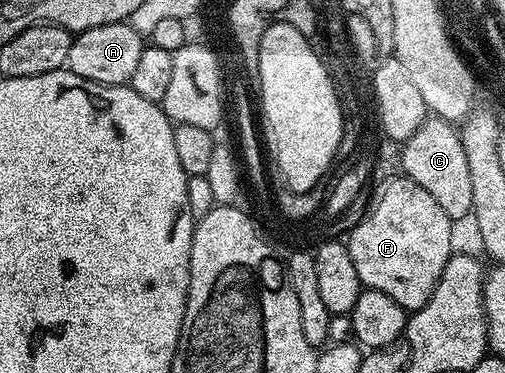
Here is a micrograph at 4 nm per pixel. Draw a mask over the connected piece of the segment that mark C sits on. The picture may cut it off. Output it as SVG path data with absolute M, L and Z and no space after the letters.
M431 115L404 141L400 148L402 154L401 171L412 182L424 186L432 198L440 205L440 210L448 214L451 222L458 222L471 215L472 170L468 170L468 154L462 145L459 129L441 116Z

